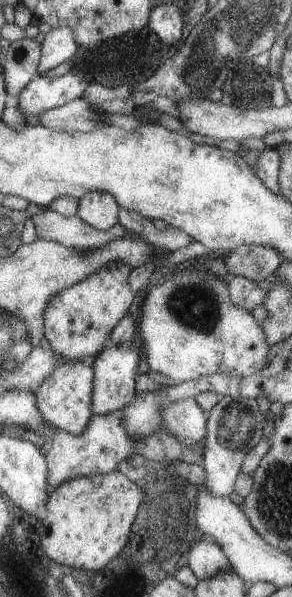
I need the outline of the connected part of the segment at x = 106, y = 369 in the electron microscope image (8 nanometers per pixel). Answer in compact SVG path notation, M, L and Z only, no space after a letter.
M107 344L90 361L95 369L95 390L92 398L92 414L105 415L123 409L135 400L136 372L140 364L140 350L121 345Z

